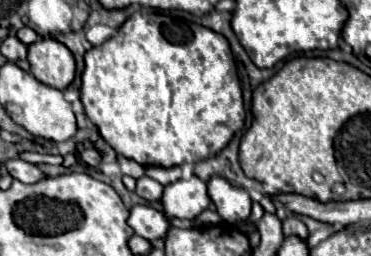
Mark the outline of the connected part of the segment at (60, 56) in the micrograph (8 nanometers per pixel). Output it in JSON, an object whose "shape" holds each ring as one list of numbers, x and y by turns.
{"shape":[[53,38,29,44,27,60,31,74,57,90,65,90,75,78,75,58,67,46]]}

